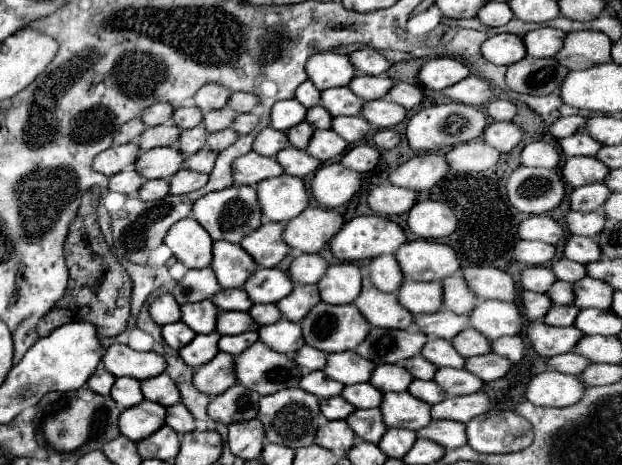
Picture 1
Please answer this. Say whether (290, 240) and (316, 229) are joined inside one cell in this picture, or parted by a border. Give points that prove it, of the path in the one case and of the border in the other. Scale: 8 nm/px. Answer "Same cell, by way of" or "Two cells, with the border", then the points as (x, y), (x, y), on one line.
Same cell, by way of (316, 231)

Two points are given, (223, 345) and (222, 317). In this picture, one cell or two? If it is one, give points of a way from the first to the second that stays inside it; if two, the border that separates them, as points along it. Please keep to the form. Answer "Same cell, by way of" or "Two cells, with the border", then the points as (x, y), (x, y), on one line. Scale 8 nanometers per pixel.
Two cells, with the border (221, 336), (234, 336), (237, 334), (243, 334), (243, 332), (251, 330), (257, 331)

